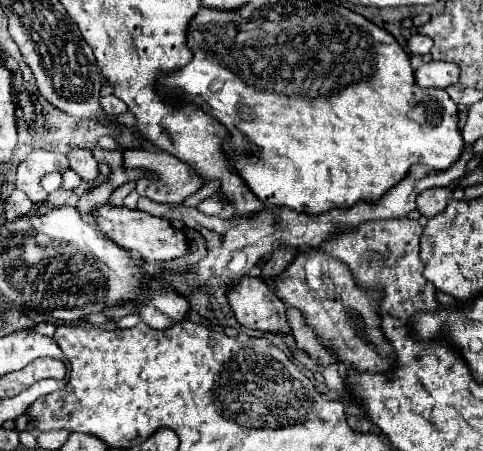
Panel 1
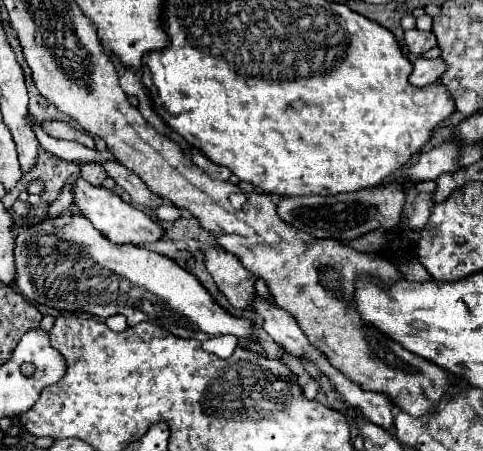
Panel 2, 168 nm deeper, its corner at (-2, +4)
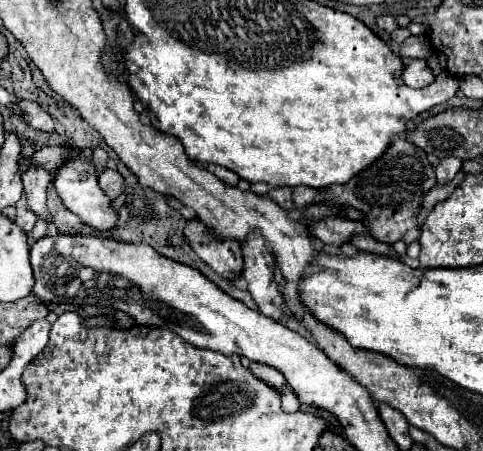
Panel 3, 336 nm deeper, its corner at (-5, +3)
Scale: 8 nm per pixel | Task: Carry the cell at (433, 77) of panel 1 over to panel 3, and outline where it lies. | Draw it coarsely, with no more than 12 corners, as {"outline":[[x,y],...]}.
{"outline":[[412,60],[402,74],[410,88],[434,82],[426,60]]}

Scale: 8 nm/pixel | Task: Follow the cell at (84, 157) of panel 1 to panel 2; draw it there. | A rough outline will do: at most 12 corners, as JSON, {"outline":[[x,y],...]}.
{"outline":[[85,163],[81,177],[101,187],[107,177],[99,163]]}

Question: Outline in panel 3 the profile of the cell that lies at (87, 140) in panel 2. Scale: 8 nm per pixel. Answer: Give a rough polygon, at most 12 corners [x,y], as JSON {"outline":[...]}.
{"outline":[[20,100],[32,128],[54,134],[54,120],[40,104]]}

